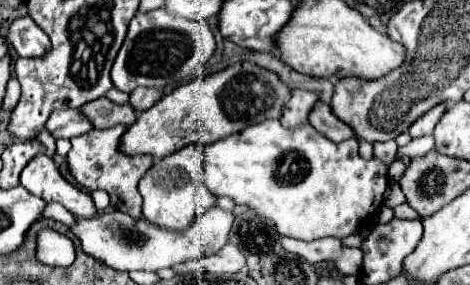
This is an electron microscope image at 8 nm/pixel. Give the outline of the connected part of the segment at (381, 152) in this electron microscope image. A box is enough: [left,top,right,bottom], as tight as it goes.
[373,141,397,163]

